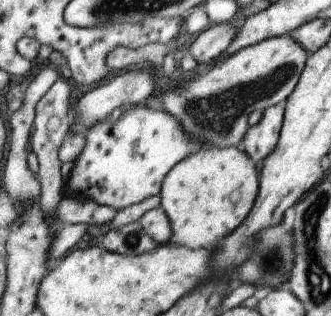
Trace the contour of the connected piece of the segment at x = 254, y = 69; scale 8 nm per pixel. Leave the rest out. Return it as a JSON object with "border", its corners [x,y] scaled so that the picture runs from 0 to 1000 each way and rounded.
{"border":[[[882,111],[828,117],[740,152],[607,228],[568,266],[505,288],[483,342],[529,367],[586,437],[659,468],[713,465],[749,427],[752,367],[776,342],[846,332],[876,307],[918,234],[934,174]]]}

